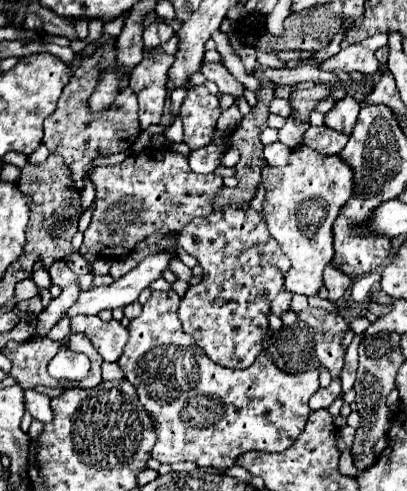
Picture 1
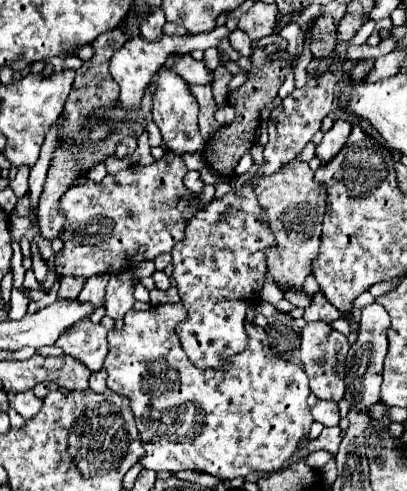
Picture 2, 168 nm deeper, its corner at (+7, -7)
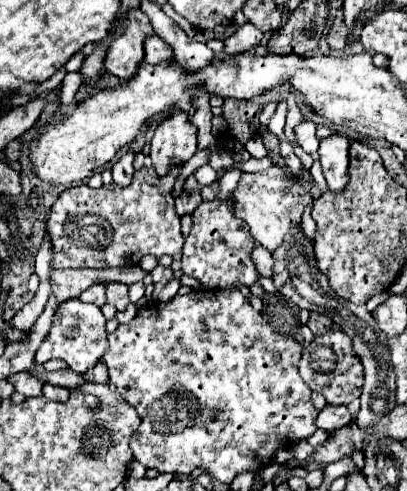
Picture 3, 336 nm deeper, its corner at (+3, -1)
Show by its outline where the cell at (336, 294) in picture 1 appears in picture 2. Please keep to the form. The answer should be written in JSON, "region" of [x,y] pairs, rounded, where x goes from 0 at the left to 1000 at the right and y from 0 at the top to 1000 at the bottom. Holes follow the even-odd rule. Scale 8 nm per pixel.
{"region":[[[789,593],[769,601],[764,621],[749,629],[749,642],[744,642],[749,654],[799,654],[799,658],[813,658],[833,646],[838,646],[838,637],[808,617],[808,609],[799,609],[799,601]]]}

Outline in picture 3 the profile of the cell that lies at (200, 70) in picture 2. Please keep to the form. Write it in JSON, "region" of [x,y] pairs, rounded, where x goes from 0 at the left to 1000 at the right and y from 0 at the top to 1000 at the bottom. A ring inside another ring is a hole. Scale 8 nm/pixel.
{"region":[[[366,71],[356,79],[356,128],[396,128],[396,124],[420,124],[425,120],[425,104],[420,96],[396,84],[386,71]]]}

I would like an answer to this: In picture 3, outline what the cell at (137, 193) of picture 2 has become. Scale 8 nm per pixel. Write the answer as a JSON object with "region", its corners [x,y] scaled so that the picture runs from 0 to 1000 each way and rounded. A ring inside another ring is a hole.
{"region":[[[376,340],[332,348],[327,373],[312,385],[273,381],[224,385],[214,377],[155,389],[115,446],[115,483],[130,503],[130,548],[194,544],[307,544],[337,540],[346,523],[425,519],[450,507],[445,454],[430,434],[420,385],[445,344],[425,344],[415,360],[386,360]]]}

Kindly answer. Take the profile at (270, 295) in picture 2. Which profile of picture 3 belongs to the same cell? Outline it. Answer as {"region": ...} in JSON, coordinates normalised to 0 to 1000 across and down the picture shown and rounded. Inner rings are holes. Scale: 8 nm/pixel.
{"region":[[[627,491],[627,499],[622,499],[617,523],[622,523],[622,536],[627,536],[636,560],[641,560],[641,564],[666,564],[666,548],[671,548],[666,515],[661,515],[651,503],[641,503],[631,491]]]}

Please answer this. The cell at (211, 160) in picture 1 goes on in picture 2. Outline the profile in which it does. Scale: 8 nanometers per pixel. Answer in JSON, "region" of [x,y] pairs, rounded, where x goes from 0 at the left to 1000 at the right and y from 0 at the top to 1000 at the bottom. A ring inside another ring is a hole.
{"region":[[[464,348],[464,352],[455,356],[455,369],[459,369],[459,385],[474,389],[479,397],[489,397],[489,393],[499,389],[499,381],[504,381],[504,373],[494,369],[489,348]]]}

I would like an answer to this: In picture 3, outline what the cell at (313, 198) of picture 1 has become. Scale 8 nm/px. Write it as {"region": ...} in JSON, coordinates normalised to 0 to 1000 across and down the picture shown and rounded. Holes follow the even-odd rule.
{"region":[[[661,340],[631,352],[592,352],[582,385],[572,389],[572,434],[612,458],[612,475],[651,507],[676,511],[690,499],[700,475],[720,466],[725,454],[740,454],[740,438],[759,418],[764,397],[740,393],[740,381],[705,385],[700,352],[686,340]]]}

